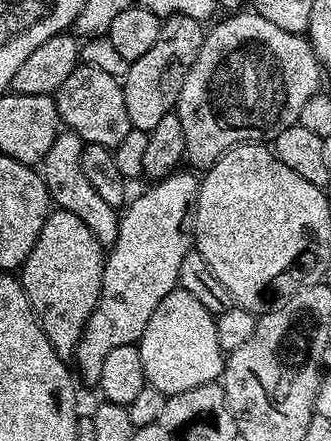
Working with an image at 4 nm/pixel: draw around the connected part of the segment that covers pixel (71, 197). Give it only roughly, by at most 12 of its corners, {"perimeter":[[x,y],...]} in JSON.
{"perimeter":[[64,129],[44,154],[52,203],[81,216],[104,248],[121,214],[81,168],[83,138]]}

